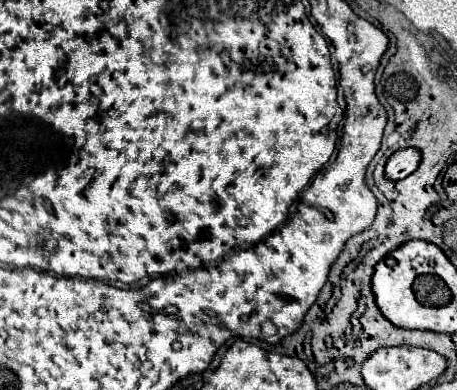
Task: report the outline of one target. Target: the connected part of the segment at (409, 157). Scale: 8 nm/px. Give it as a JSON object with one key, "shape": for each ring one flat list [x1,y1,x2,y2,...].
{"shape":[[399,149,395,151,387,163,385,163,385,177,391,181,399,181,405,179,407,175,411,175,421,161,421,153,417,149]]}

